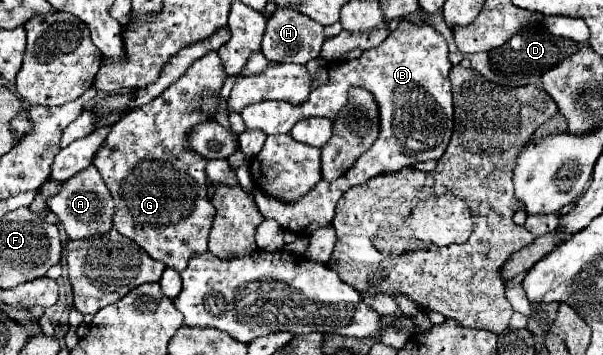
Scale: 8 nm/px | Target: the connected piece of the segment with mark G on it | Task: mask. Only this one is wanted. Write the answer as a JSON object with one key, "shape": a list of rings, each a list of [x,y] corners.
{"shape":[[[208,52],[160,96],[124,114],[94,156],[94,166],[116,202],[114,228],[134,240],[150,258],[178,272],[192,256],[208,250],[208,232],[214,220],[214,206],[206,192],[208,160],[186,148],[186,136],[194,124],[218,114],[224,80],[222,60],[216,52]]]}

